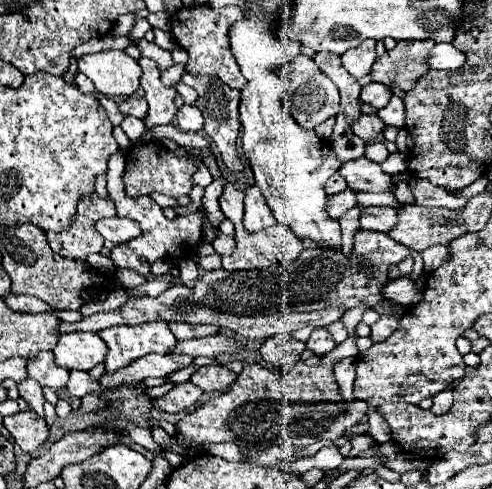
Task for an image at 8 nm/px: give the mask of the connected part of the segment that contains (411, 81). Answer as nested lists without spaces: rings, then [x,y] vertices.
[[[398,41],[392,51],[386,51],[376,59],[370,75],[378,83],[408,91],[416,85],[416,79],[430,69],[426,55],[432,47],[434,41]]]

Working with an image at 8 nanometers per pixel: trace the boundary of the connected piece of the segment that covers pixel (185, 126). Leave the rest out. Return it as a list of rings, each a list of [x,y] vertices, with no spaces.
[[[184,103],[176,113],[176,123],[182,131],[200,131],[204,125],[204,119],[194,105]]]

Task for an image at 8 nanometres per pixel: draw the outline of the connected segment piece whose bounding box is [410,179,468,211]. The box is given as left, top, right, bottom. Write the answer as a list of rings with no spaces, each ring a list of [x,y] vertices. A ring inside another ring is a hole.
[[[412,179],[410,189],[416,197],[416,205],[424,205],[424,207],[446,207],[446,209],[458,211],[458,209],[464,209],[468,203],[466,199],[448,193],[446,189],[434,187],[432,183],[426,183],[424,179]]]

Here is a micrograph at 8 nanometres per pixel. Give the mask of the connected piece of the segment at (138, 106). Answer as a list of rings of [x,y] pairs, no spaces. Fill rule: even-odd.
[[[128,97],[128,99],[124,99],[124,101],[120,101],[118,103],[118,111],[124,115],[124,117],[128,117],[128,115],[132,115],[132,117],[138,117],[138,119],[144,119],[146,117],[146,113],[148,113],[148,103],[146,103],[146,99],[142,97],[142,99],[138,99],[138,97]]]

